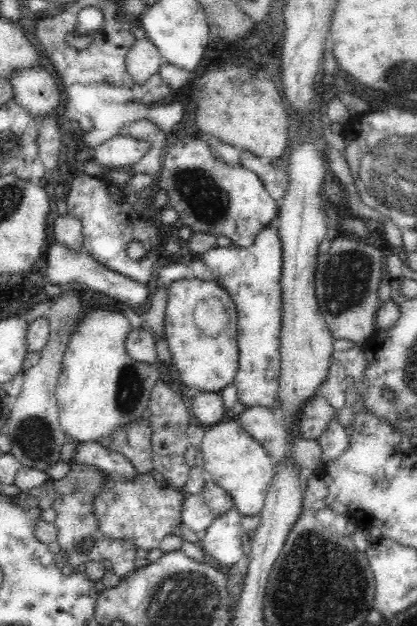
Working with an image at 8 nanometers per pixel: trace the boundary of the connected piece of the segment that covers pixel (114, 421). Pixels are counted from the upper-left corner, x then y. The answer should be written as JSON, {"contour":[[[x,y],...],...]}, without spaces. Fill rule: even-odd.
{"contour":[[[103,307],[84,309],[71,334],[56,384],[58,417],[65,434],[80,442],[92,443],[107,438],[115,429],[138,421],[147,409],[151,390],[159,381],[155,364],[134,361],[126,350],[126,341],[132,326],[120,311]]]}

